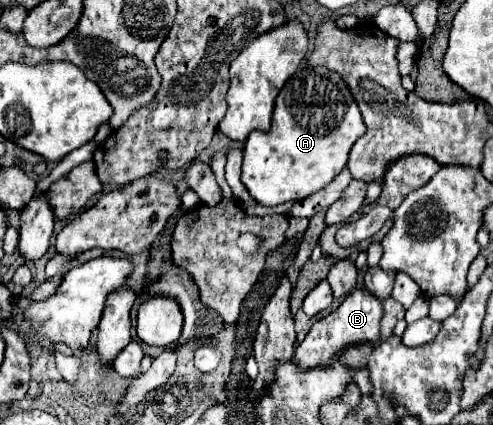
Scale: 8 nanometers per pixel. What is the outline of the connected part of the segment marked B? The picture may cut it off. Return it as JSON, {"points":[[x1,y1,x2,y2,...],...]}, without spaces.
{"points":[[356,289,342,301,342,305,336,311,332,311,328,317,312,325,306,339,296,347,292,361,302,369,334,365,340,357,340,351,344,351,344,347,356,343,378,343,380,319,382,319,382,301,364,289]]}

